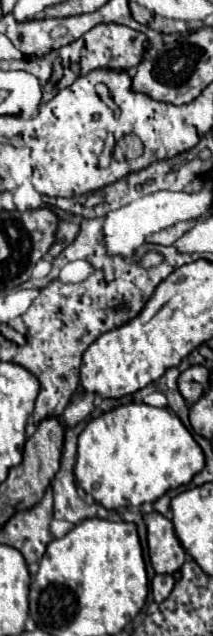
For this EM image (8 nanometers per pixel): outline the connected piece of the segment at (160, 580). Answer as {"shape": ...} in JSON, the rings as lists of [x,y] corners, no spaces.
{"shape":[[[155,575],[151,581],[151,591],[153,591],[155,601],[161,603],[171,593],[173,585],[175,585],[175,579],[171,575]]]}

